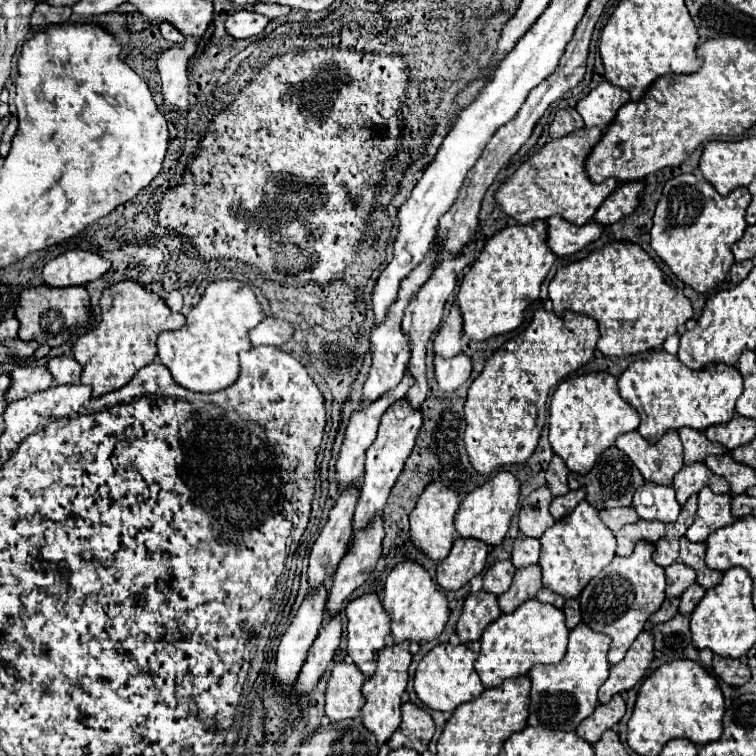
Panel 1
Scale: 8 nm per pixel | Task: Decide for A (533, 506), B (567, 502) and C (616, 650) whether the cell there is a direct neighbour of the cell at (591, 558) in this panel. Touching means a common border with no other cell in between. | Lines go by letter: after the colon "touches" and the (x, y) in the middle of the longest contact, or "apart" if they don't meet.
A: touches (547, 530)
B: touches (570, 511)
C: touches (596, 575)

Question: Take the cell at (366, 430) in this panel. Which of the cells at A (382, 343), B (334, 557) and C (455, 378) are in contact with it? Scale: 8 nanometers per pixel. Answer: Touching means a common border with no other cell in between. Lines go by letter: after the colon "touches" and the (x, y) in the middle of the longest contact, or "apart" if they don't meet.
A: touches (386, 391)
B: touches (350, 485)
C: apart

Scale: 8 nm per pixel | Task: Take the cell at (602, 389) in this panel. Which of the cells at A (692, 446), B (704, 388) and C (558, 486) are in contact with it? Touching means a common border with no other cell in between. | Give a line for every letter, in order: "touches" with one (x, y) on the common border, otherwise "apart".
A: apart
B: touches (628, 404)
C: touches (563, 461)

